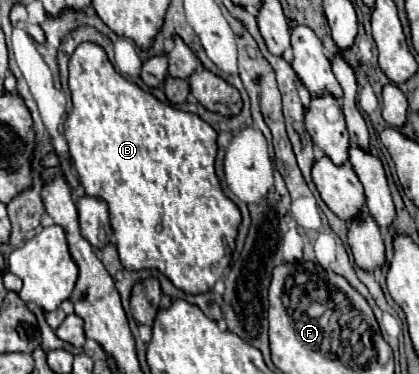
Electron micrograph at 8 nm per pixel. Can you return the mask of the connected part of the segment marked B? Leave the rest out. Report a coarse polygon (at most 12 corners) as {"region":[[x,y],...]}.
{"region":[[69,60],[65,140],[121,264],[213,292],[241,212],[217,132]]}

